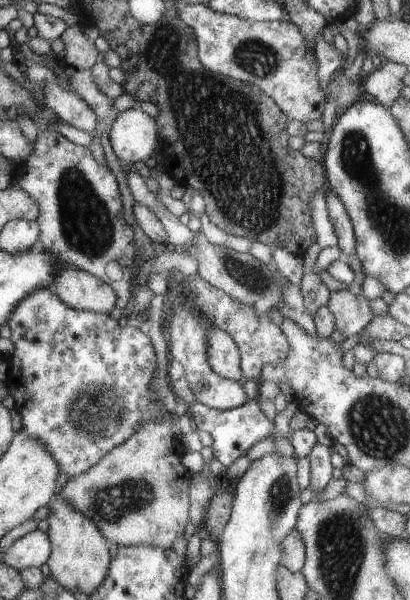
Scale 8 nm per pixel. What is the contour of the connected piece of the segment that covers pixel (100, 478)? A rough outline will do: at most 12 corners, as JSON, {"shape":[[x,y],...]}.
{"shape":[[142,422],[62,500],[118,548],[173,548],[190,522],[183,443]]}

